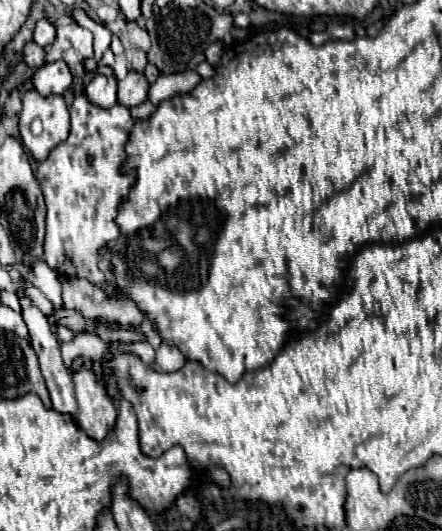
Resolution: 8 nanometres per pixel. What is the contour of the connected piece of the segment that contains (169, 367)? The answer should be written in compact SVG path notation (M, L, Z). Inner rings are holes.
M163 345L162 348L156 350L157 358L163 360L155 360L155 366L164 372L174 372L181 369L185 363L185 357L180 353L177 347L168 347Z

